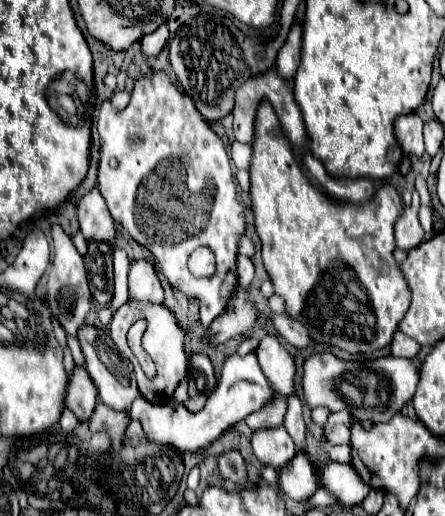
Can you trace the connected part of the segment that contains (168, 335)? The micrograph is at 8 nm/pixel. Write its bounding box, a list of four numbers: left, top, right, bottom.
[110,299,188,403]

